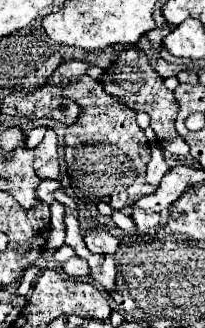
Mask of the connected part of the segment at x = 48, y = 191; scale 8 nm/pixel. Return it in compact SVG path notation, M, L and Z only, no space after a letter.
M50 179L42 181L40 189L38 189L38 199L50 205L54 201L54 191L56 189L60 189L60 181L50 181Z

